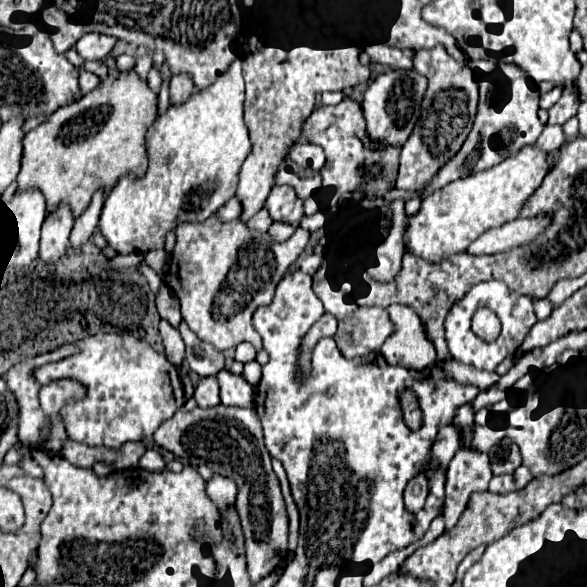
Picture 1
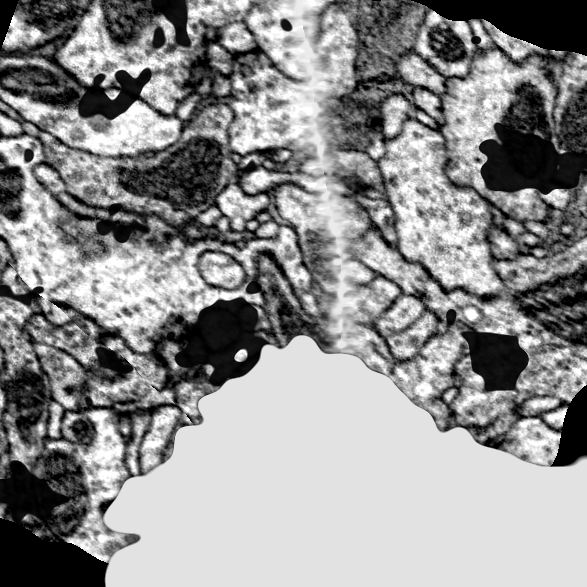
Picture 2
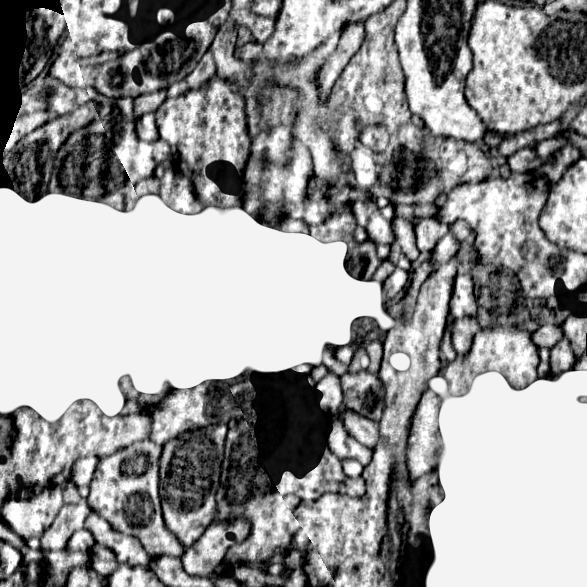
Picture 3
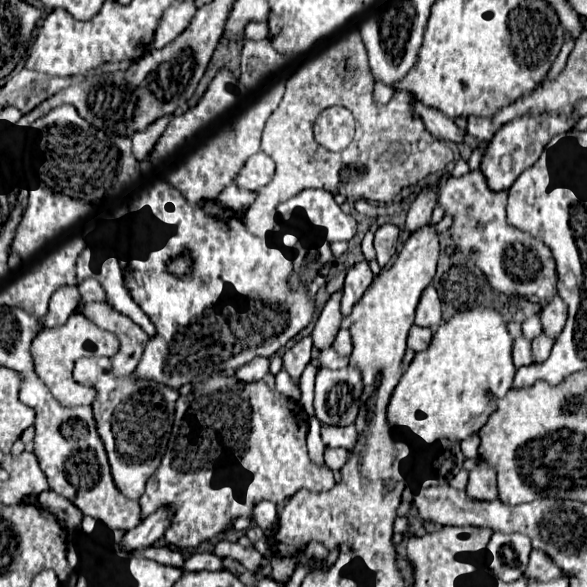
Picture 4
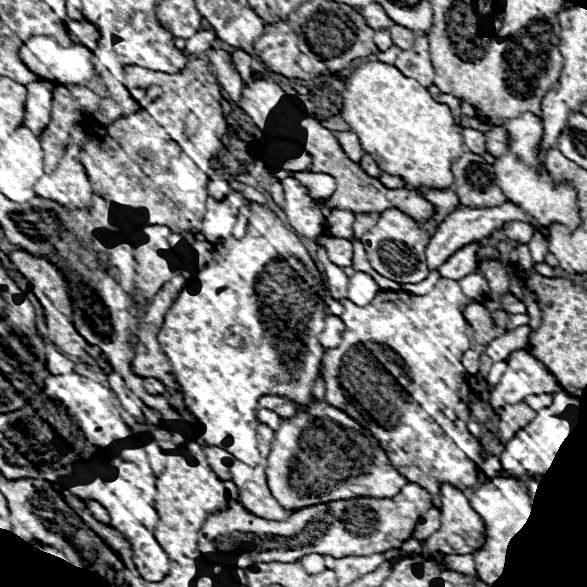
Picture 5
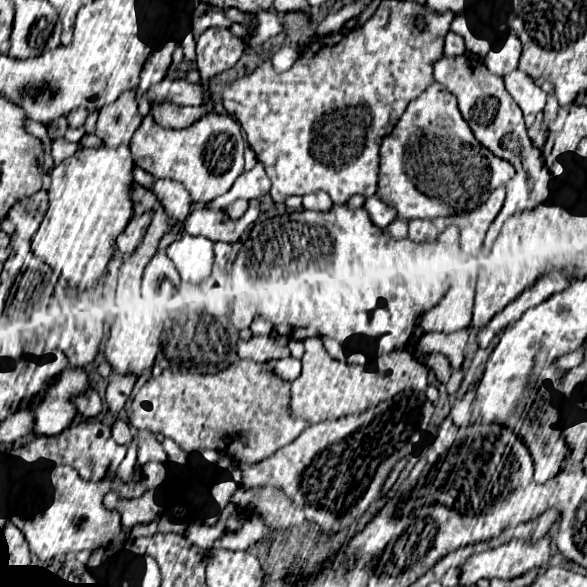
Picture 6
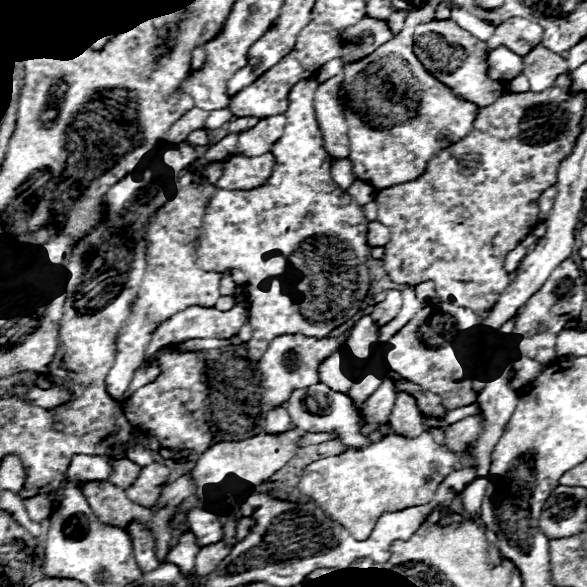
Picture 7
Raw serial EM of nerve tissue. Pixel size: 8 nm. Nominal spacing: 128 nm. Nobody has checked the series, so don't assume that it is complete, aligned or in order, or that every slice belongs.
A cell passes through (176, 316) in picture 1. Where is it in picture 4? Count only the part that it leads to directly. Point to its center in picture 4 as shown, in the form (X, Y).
(418, 338)

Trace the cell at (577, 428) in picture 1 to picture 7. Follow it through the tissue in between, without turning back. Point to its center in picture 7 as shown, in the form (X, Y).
(252, 14)

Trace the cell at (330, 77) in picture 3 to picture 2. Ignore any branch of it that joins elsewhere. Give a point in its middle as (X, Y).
(43, 173)

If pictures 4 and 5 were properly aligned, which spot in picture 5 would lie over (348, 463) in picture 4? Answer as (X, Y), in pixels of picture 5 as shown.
(451, 267)

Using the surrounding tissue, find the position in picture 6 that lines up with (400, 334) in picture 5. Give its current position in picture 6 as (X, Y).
(288, 133)

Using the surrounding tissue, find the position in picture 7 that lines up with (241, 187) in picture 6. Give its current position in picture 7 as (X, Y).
(396, 314)

